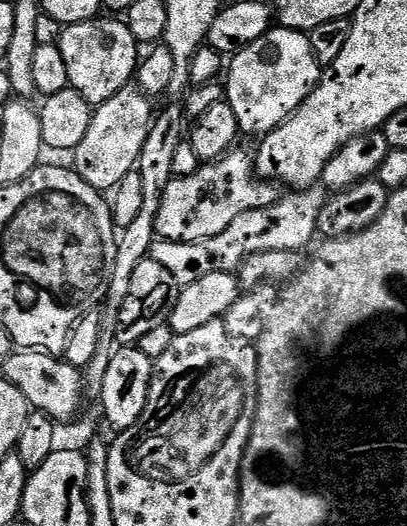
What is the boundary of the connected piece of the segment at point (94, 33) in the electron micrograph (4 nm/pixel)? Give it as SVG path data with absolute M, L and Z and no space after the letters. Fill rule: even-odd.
M96 18L66 25L59 33L57 47L65 60L67 83L80 92L88 104L98 106L113 98L132 83L141 53L131 48L133 41L126 23L119 18Z

